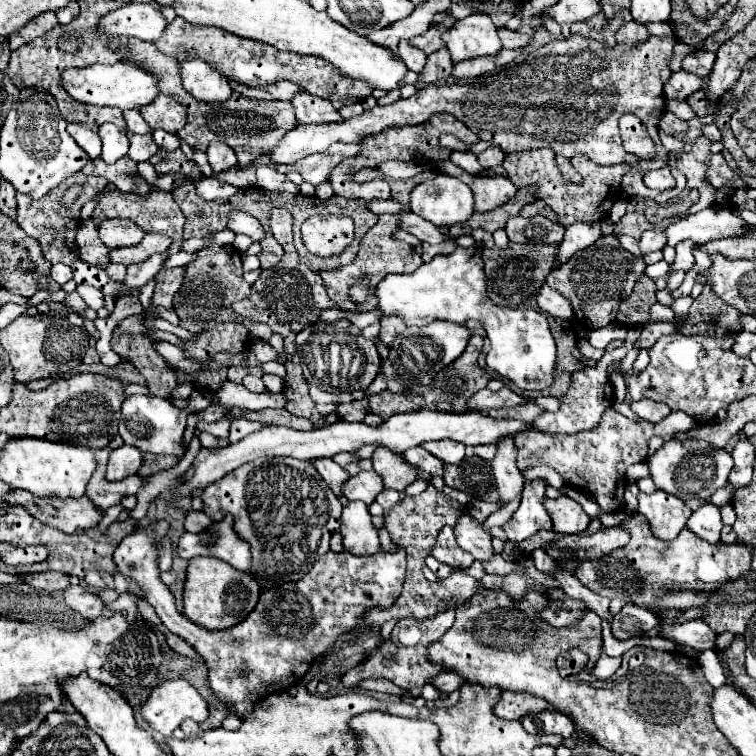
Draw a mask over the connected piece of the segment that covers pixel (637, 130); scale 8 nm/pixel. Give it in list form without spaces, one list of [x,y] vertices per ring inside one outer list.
[[[623,115],[619,119],[619,129],[621,129],[621,139],[623,139],[625,151],[629,151],[645,161],[655,157],[655,143],[653,143],[651,135],[647,133],[645,125],[637,117]]]

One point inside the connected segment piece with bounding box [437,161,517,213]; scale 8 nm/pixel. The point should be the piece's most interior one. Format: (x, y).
(490, 192)

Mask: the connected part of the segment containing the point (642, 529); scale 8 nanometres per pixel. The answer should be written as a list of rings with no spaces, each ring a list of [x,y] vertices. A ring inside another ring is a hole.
[[[637,513],[625,519],[623,527],[629,529],[631,533],[631,541],[623,549],[617,549],[615,553],[609,553],[607,557],[601,557],[601,559],[583,561],[575,569],[575,577],[597,595],[603,595],[609,599],[625,599],[639,607],[647,607],[647,601],[651,601],[651,597],[663,597],[663,593],[673,593],[675,589],[695,589],[701,593],[711,593],[715,585],[721,585],[723,581],[729,581],[731,577],[739,577],[739,573],[747,573],[747,569],[751,569],[751,553],[749,553],[749,547],[745,545],[725,545],[725,543],[707,545],[707,541],[695,537],[695,533],[691,533],[689,529],[683,529],[679,537],[675,537],[675,541],[663,543],[655,539],[645,517]]]

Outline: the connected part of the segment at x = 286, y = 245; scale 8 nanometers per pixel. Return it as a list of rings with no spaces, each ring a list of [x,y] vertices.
[[[283,207],[271,209],[271,231],[273,231],[275,239],[281,243],[281,247],[285,249],[285,255],[275,269],[261,273],[261,277],[253,285],[253,293],[249,299],[233,303],[233,311],[237,315],[243,315],[251,321],[267,323],[275,333],[279,333],[283,337],[287,337],[289,333],[299,333],[301,329],[313,325],[317,321],[321,309],[333,307],[327,291],[323,289],[319,273],[311,271],[305,263],[299,261],[297,251],[293,247],[291,225],[293,225],[293,217],[287,209],[283,209]]]

